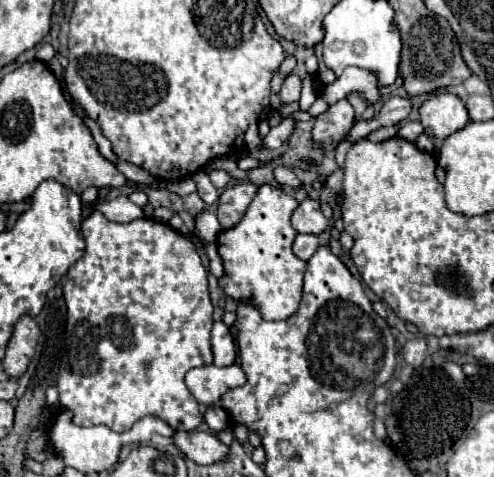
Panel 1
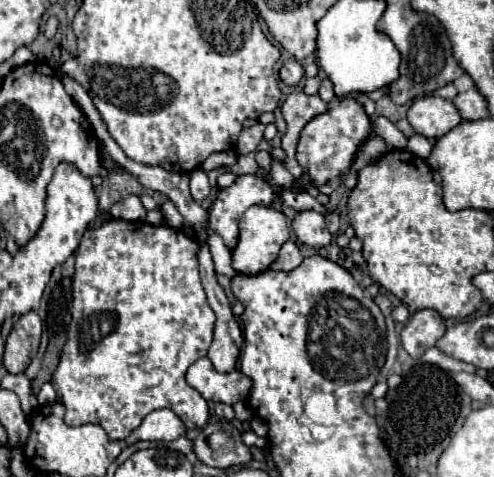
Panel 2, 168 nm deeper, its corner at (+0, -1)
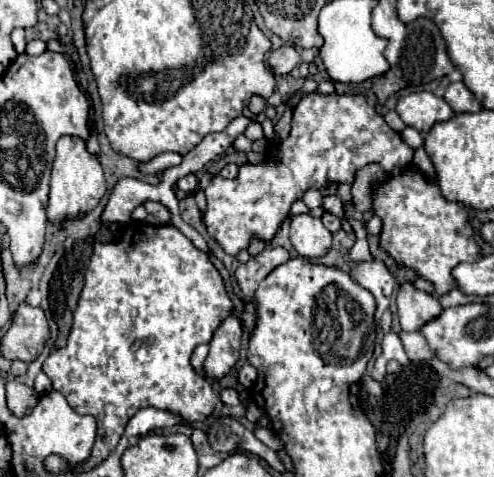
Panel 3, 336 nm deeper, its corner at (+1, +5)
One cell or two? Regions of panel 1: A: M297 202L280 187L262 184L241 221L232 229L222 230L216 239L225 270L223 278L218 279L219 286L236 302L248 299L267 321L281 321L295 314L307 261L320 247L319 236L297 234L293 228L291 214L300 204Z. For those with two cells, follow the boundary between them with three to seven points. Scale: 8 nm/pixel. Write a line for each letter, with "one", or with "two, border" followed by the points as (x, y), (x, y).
A: two, border (297, 234), (292, 241), (291, 249), (295, 255), (306, 262)

